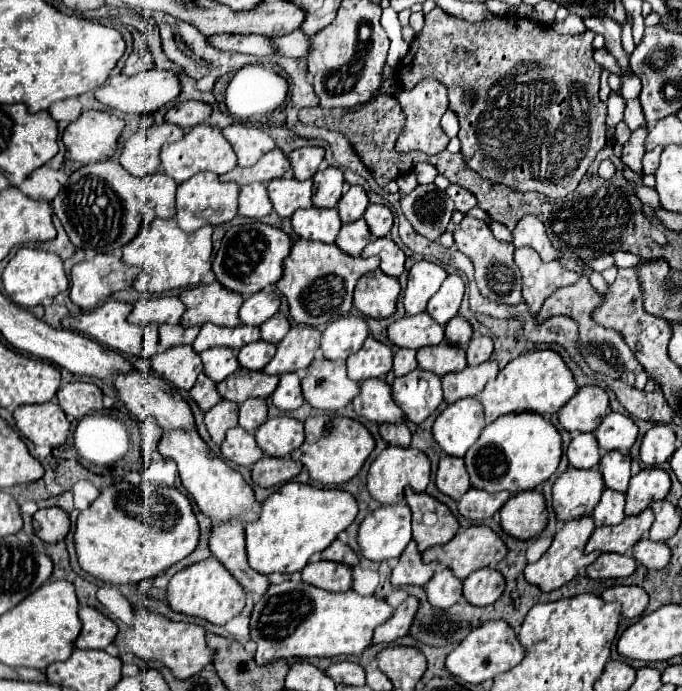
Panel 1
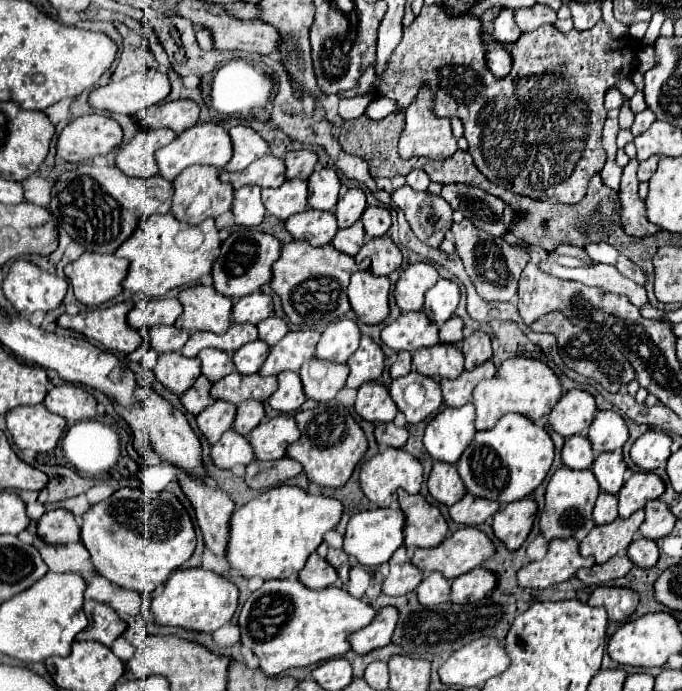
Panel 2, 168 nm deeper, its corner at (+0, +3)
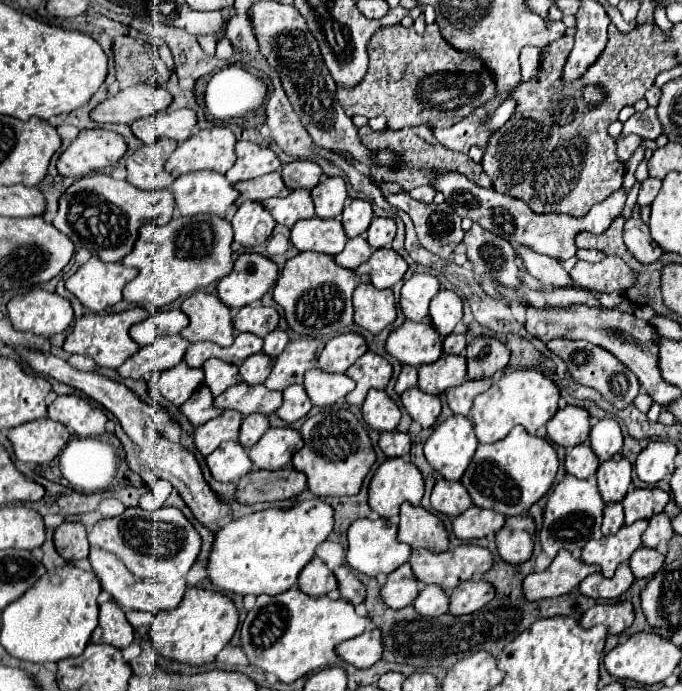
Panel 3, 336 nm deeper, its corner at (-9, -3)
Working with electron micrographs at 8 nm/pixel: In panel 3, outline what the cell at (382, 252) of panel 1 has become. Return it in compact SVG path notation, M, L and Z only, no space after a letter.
M382 247L382 249L376 249L372 257L356 269L356 273L370 275L372 285L376 289L388 289L404 277L406 269L408 269L408 263L394 249Z

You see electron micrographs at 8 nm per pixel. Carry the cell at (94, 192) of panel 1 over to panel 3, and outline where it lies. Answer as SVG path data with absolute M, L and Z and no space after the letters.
M92 173L74 181L58 201L54 227L68 235L74 245L88 249L102 261L122 261L134 247L138 231L148 221L168 223L174 215L174 195L168 189L142 191L128 181L118 181L104 173Z

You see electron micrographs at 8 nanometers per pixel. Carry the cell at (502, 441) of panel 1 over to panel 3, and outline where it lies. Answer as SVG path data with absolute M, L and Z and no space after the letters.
M516 425L504 439L490 445L478 445L476 455L472 457L460 481L468 489L474 505L494 509L510 517L526 515L528 509L550 491L556 471L558 455L554 447L546 439L534 437L526 433L526 429Z

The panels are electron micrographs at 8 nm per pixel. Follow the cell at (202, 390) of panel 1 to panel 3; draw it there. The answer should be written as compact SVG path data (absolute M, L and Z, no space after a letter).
M202 385L202 387L180 407L180 411L190 419L192 425L198 427L200 423L206 423L206 421L210 421L210 419L214 419L214 417L218 417L218 415L222 413L222 409L218 409L218 407L212 405L212 401L214 401L212 391L210 391L206 385Z

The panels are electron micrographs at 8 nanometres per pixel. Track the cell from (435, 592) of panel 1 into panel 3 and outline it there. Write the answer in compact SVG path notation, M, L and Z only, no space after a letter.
M424 585L414 601L416 611L426 617L436 617L436 615L448 613L448 605L450 605L450 597L438 585Z

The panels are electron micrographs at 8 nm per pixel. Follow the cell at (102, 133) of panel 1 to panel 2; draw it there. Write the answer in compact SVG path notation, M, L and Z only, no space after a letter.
M83 115L73 119L57 139L57 157L83 163L95 155L107 155L121 145L123 133L117 121L105 115Z

